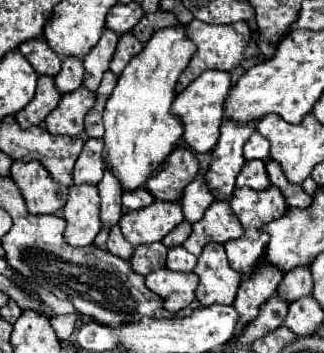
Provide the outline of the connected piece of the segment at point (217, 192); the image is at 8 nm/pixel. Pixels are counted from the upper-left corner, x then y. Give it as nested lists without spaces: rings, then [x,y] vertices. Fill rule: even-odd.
[[[225,119],[221,125],[221,137],[213,147],[213,157],[205,173],[207,183],[215,199],[231,199],[235,189],[235,177],[245,163],[243,145],[257,131],[257,121],[239,123]]]

